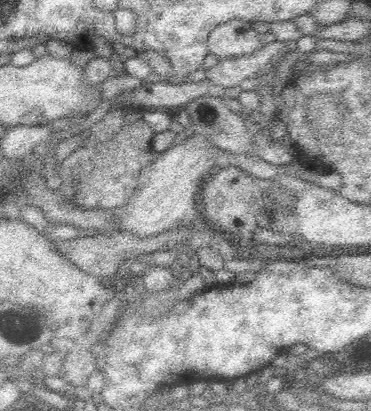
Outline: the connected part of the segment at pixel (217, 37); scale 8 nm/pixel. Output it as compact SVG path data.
M230 20L220 24L209 35L209 54L217 59L231 59L252 54L263 45L262 36L245 20Z

